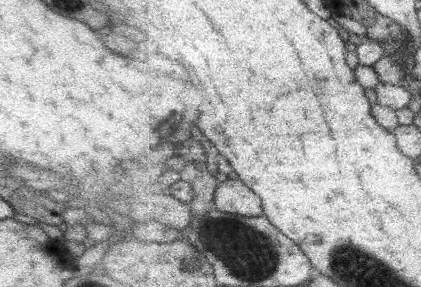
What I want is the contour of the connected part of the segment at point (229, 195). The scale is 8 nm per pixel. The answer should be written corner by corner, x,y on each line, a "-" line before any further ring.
227,179
216,191
216,208
222,212
262,217
263,200
242,179

